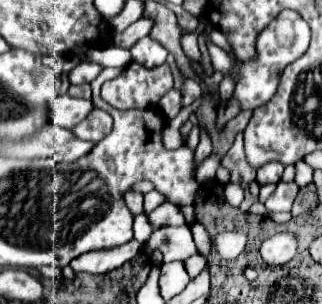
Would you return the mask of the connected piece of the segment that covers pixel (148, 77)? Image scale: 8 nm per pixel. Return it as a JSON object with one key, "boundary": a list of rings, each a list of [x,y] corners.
{"boundary":[[[130,61],[128,67],[116,79],[104,83],[102,99],[116,109],[152,109],[152,107],[158,107],[158,101],[172,89],[172,85],[174,85],[174,79],[168,63],[148,69],[140,63]]]}

